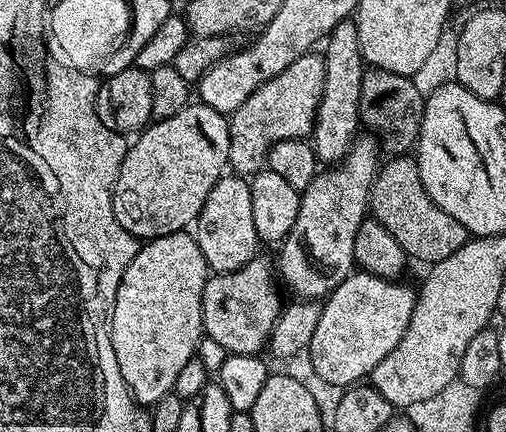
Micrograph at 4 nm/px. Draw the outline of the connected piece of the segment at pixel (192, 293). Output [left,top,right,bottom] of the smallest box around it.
[109,230,211,405]

